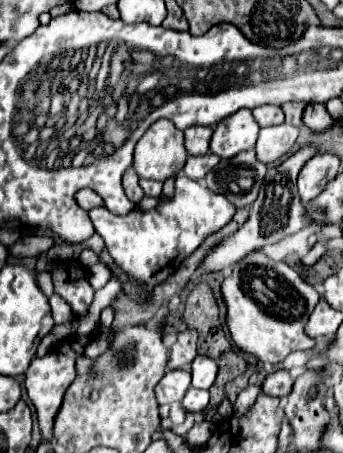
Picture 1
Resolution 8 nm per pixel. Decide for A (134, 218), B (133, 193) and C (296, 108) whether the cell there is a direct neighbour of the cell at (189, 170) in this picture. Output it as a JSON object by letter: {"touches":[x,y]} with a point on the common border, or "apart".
{"A":{"touches":[190,178]},"B":"apart","C":"apart"}

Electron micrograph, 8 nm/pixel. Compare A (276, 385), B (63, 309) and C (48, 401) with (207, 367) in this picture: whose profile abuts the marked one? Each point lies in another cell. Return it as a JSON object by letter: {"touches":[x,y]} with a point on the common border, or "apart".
{"A":"apart","B":"apart","C":"apart"}

